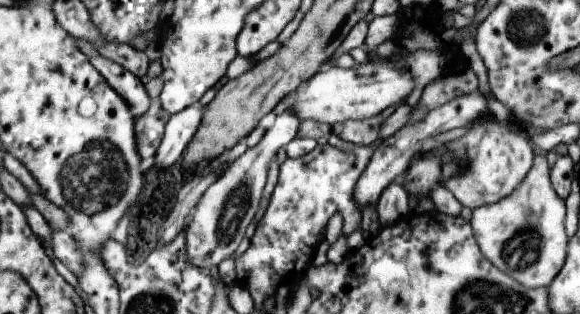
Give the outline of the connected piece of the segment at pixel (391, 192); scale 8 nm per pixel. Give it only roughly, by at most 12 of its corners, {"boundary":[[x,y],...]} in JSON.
{"boundary":[[404,171],[375,203],[380,227],[409,211]]}

